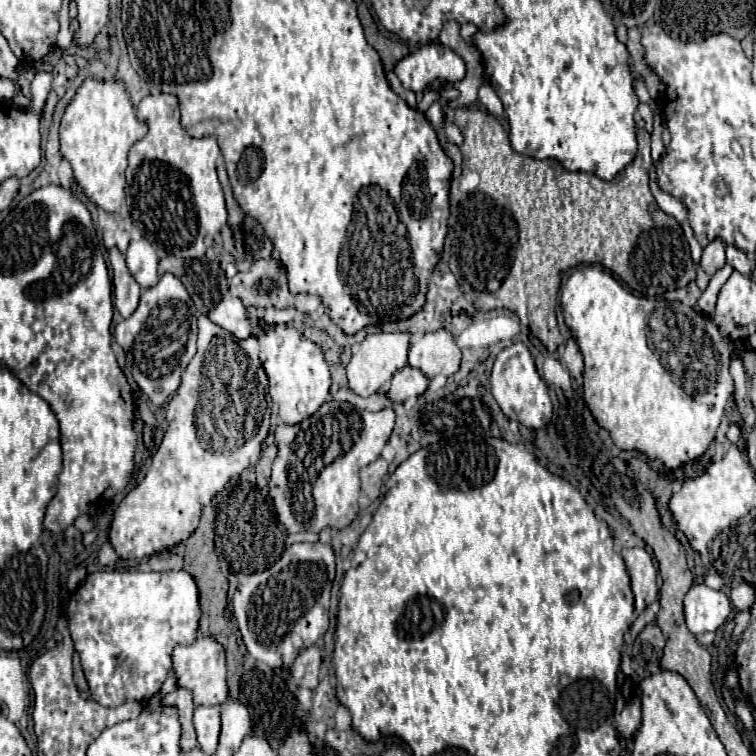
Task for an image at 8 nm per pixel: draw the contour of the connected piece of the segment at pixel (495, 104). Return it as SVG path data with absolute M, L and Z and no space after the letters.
M485 82L479 88L479 102L493 114L493 116L501 116L503 114L503 104L499 100L499 96L495 94L495 90Z

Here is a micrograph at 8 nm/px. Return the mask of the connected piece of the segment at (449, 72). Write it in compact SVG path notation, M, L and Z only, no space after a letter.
M427 44L405 56L395 66L395 74L403 88L423 92L433 82L459 82L465 76L465 62L455 52L449 52L449 48Z

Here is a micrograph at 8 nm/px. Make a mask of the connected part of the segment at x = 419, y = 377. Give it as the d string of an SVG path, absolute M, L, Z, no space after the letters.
M405 366L401 368L401 372L395 372L387 394L395 402L405 402L407 398L421 396L429 388L429 382L431 380L419 368Z

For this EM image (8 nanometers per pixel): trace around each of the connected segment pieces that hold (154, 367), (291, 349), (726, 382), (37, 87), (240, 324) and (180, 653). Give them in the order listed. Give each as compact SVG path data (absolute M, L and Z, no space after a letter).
M167 272L155 286L143 290L137 310L115 326L113 336L125 350L127 366L131 368L141 392L145 392L149 400L161 408L163 402L179 388L181 374L197 350L197 308L183 282Z
M287 324L269 326L261 336L257 336L261 352L259 360L265 368L269 380L269 396L277 406L279 418L285 424L299 424L305 416L317 412L317 408L329 396L331 386L331 366L319 344L307 340L303 332L289 328Z
M587 266L587 268L575 270L575 272L567 278L567 282L563 284L563 288L561 288L561 306L563 306L565 324L569 326L569 330L571 330L573 338L575 338L575 342L579 344L579 350L581 350L583 356L583 398L584 401L587 402L591 414L595 416L595 420L599 422L599 426L603 426L603 428L611 434L611 438L615 440L615 444L617 444L619 448L623 448L623 450L639 450L639 452L643 452L647 458L659 458L669 470L675 470L675 468L683 466L685 462L691 462L691 460L699 458L699 456L709 448L709 444L713 442L715 432L717 432L717 426L719 426L719 422L721 422L721 418L723 418L723 414L725 414L725 408L727 408L727 404L729 404L729 400L731 400L731 396L733 396L733 378L731 378L731 374L729 374L729 360L727 360L727 354L725 354L725 358L721 358L721 362L717 364L717 370L719 370L719 390L717 390L717 388L713 386L713 382L711 382L711 390L705 392L705 394L701 394L701 396L689 396L689 394L685 394L685 390L671 380L671 374L661 366L659 358L649 350L649 344L647 344L647 312L649 312L649 300L655 302L653 299L647 298L647 300L645 300L645 297L635 296L632 292L629 292L629 290L623 288L609 272L605 272L603 268L597 268L597 266Z
M39 72L35 76L35 80L33 80L33 98L35 98L35 104L43 104L45 102L49 88L51 88L51 76L47 72Z
M223 298L211 312L209 320L231 332L235 338L245 340L253 334L253 326L245 316L245 306L237 298Z
M199 636L193 644L177 646L173 650L173 674L177 676L179 686L185 686L193 692L195 704L213 706L213 704L223 704L227 700L225 648L211 636Z

